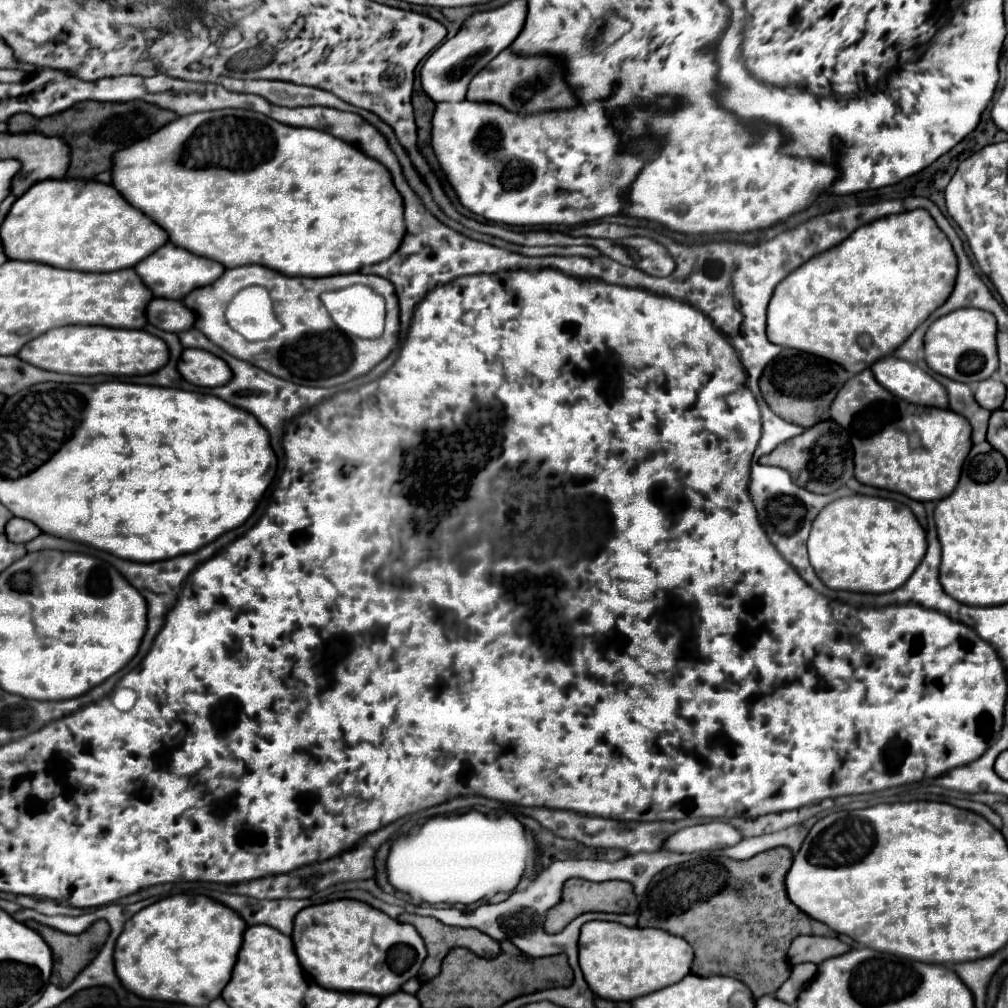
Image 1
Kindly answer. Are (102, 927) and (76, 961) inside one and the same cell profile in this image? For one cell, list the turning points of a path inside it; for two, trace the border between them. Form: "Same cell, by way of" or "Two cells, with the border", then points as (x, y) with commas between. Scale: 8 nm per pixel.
Same cell, by way of (85, 944)

